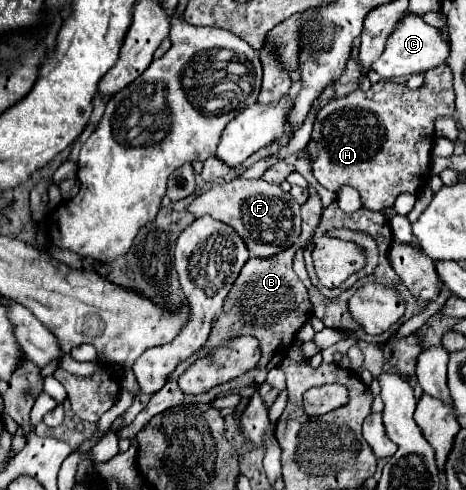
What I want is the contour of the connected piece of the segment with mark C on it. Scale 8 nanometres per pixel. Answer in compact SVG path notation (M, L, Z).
M406 17L388 37L386 49L380 59L374 61L372 69L384 79L392 77L410 77L414 73L426 73L438 65L446 65L450 57L450 39L442 35L440 29L428 25L422 17Z

